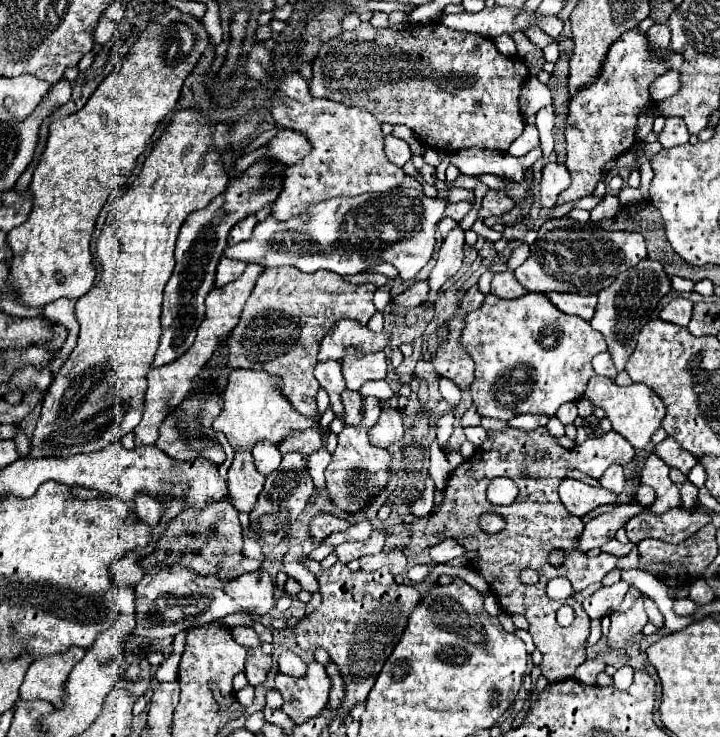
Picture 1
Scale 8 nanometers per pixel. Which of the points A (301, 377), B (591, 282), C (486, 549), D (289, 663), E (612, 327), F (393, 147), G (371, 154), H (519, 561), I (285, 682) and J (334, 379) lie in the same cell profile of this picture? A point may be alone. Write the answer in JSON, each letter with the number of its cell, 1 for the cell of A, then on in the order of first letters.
{"A":1,"B":2,"C":3,"D":4,"E":5,"F":6,"G":7,"H":3,"I":8,"J":9}

